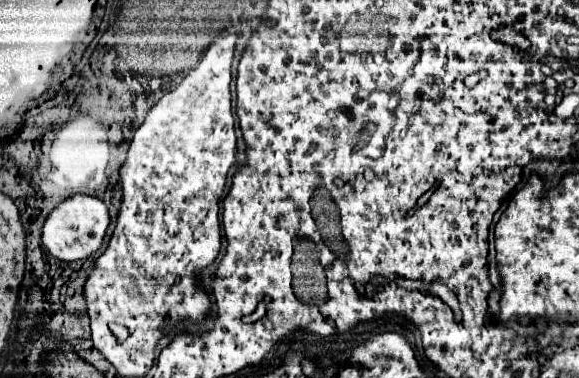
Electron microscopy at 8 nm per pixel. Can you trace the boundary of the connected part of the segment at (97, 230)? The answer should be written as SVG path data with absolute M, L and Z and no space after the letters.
M73 194L67 200L63 200L59 206L55 206L45 218L43 246L57 260L63 260L63 262L83 260L101 248L107 226L109 226L109 212L107 212L107 206L99 198Z

